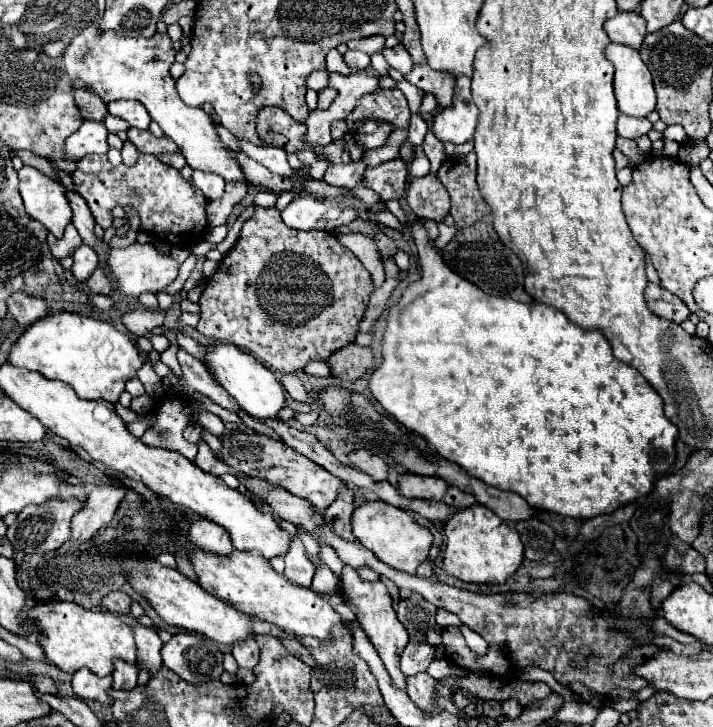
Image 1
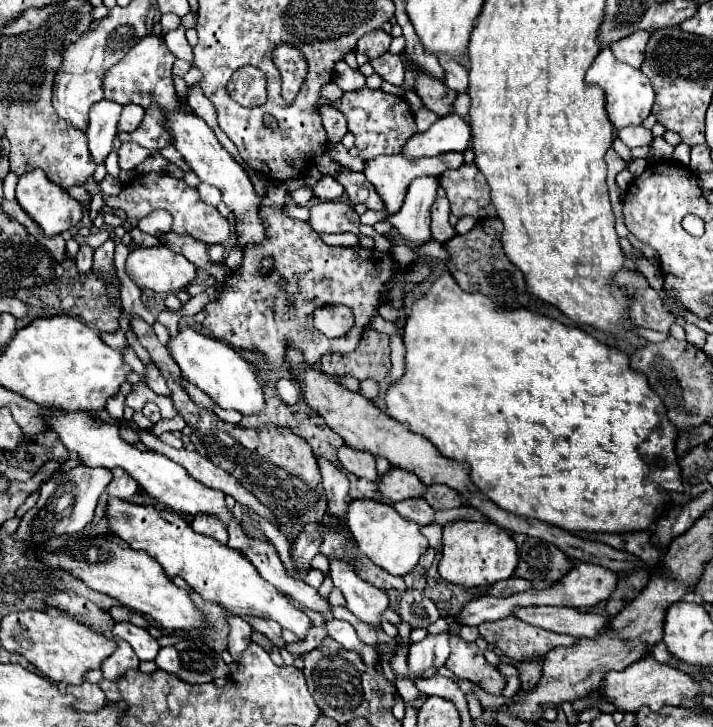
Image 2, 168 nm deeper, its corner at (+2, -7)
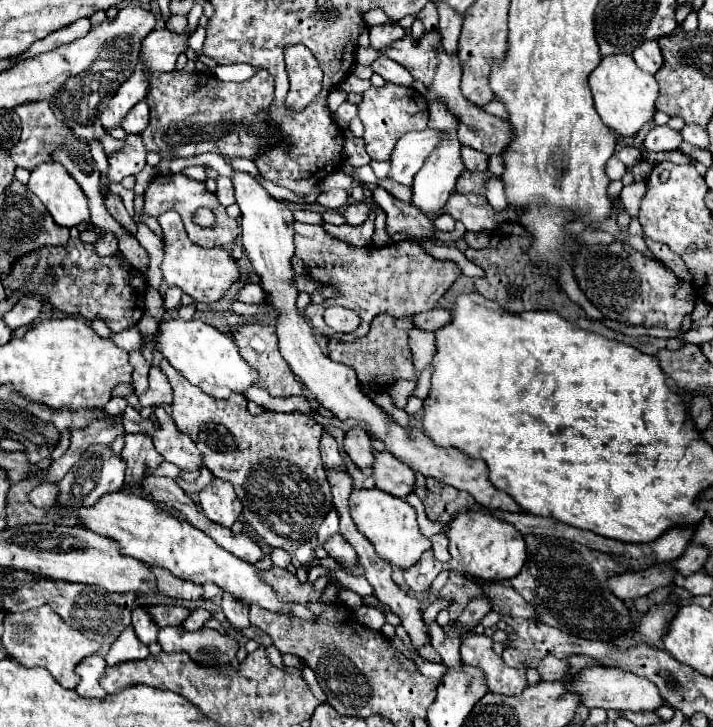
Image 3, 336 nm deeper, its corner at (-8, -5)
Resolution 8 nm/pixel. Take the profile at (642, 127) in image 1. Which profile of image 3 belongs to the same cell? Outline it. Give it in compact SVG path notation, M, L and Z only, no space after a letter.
M655 126L655 128L647 134L643 146L645 146L647 150L653 150L653 152L675 150L681 140L683 140L681 134L675 132L675 130L671 130L669 126Z

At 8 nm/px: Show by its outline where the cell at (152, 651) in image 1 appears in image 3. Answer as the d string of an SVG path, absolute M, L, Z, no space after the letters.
M137 606L137 608L133 610L133 630L135 630L137 638L139 638L145 646L157 642L157 632L159 632L159 628L157 628L155 624L151 624L151 618L149 618L149 614L145 612L145 608L139 608L139 606Z

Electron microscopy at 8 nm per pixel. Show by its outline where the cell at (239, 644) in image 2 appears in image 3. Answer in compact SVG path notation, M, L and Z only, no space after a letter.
M223 594L221 608L223 608L227 620L231 622L231 626L237 632L241 632L243 628L249 628L251 626L251 622L249 622L249 606L245 606L239 600L231 598L231 594Z

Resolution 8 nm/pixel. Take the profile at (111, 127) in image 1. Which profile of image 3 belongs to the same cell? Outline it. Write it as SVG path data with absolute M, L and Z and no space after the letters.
M257 68L257 74L241 84L235 82L221 82L213 74L203 72L185 72L175 70L167 74L155 74L151 78L151 90L147 94L147 102L151 111L149 125L141 138L145 142L145 148L151 152L157 152L161 158L187 158L203 152L221 152L223 156L243 156L243 158L255 158L257 152L261 152L267 144L273 144L277 138L269 130L263 120L259 120L259 112L267 110L273 102L273 88L275 82L271 80L271 74L265 68Z

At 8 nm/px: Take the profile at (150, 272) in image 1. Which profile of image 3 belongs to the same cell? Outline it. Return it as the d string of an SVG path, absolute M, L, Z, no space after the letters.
M175 210L163 212L157 222L161 224L165 240L165 256L161 262L163 280L169 286L181 288L197 302L215 302L223 292L239 278L239 268L225 248L199 248L193 244L185 231L181 216Z

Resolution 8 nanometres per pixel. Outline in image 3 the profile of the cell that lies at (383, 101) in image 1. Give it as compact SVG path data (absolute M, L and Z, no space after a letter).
M385 84L383 88L371 86L367 92L363 92L363 100L357 108L365 126L363 140L371 160L389 160L397 140L411 130L425 130L429 120L429 104L423 94L415 88L403 88L397 84Z

